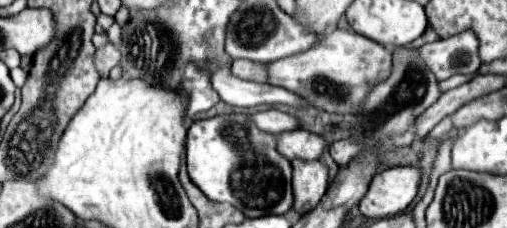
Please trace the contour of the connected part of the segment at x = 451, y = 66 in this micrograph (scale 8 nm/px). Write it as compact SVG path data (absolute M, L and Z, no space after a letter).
M473 29L461 31L453 37L427 43L419 49L427 67L433 69L439 81L457 73L477 73L481 59L477 49L477 35Z

